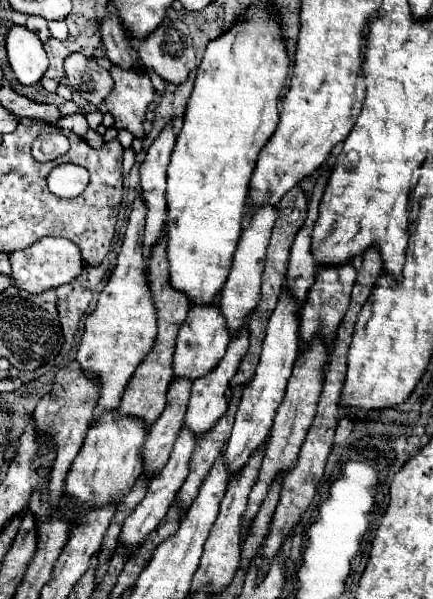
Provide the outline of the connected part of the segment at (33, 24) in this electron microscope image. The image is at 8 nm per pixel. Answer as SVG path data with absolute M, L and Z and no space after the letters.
M28 17L26 27L32 33L36 33L42 41L48 41L50 39L50 31L48 31L48 21L46 19L42 19L42 17Z

